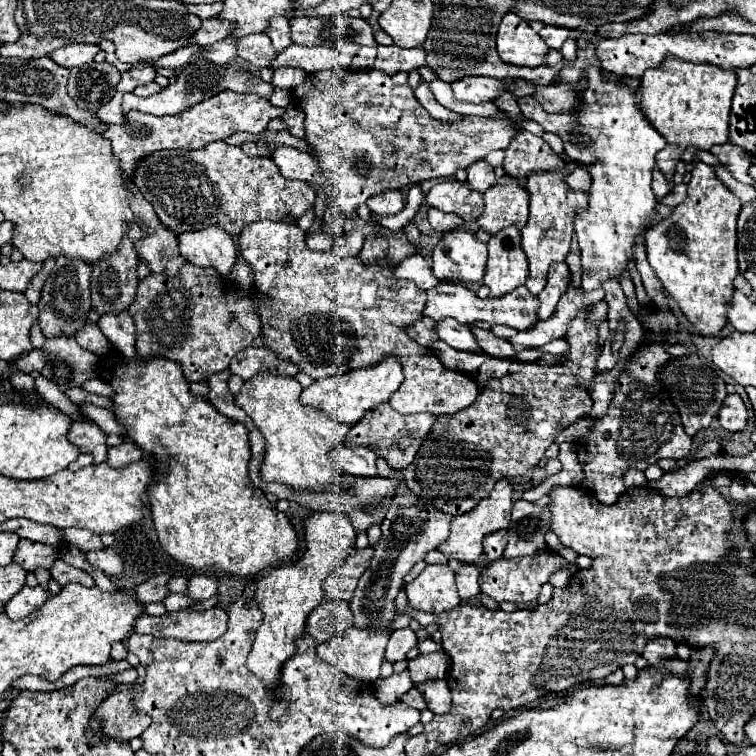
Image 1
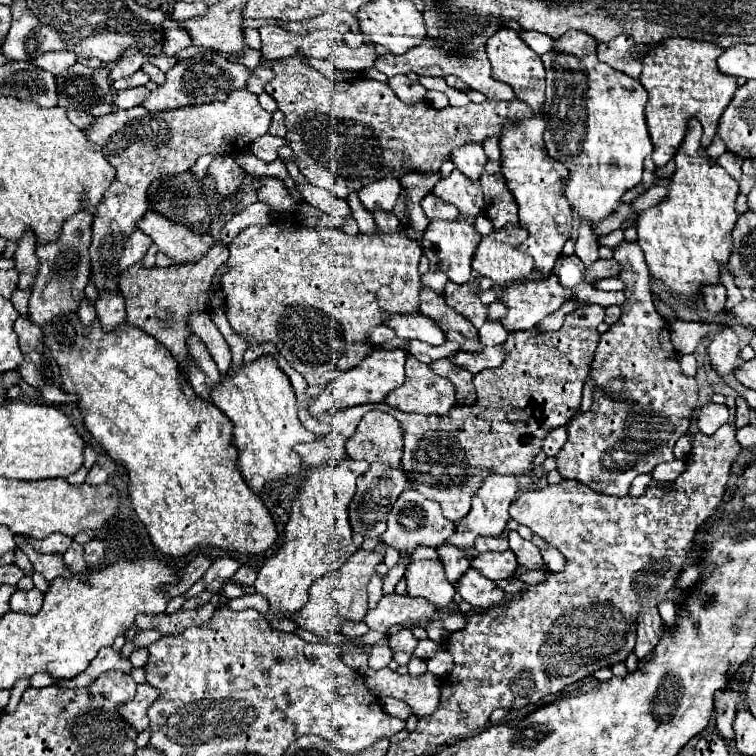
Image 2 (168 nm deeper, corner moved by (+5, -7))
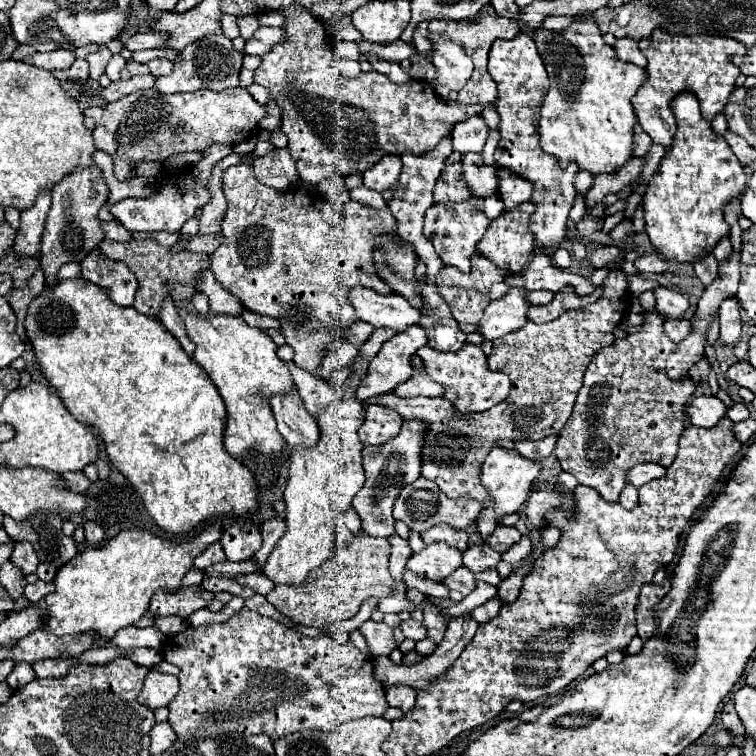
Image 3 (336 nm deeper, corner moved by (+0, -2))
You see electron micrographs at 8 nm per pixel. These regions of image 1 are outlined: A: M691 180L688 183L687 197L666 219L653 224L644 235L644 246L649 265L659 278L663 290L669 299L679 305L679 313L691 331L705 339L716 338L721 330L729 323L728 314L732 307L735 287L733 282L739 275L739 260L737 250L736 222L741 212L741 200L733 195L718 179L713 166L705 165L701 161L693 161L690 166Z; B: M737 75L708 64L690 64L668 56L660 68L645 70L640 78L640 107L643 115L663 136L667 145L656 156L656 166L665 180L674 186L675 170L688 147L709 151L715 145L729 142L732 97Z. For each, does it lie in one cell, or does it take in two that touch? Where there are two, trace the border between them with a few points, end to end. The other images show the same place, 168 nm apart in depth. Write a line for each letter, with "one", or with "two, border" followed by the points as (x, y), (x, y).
A: one
B: one

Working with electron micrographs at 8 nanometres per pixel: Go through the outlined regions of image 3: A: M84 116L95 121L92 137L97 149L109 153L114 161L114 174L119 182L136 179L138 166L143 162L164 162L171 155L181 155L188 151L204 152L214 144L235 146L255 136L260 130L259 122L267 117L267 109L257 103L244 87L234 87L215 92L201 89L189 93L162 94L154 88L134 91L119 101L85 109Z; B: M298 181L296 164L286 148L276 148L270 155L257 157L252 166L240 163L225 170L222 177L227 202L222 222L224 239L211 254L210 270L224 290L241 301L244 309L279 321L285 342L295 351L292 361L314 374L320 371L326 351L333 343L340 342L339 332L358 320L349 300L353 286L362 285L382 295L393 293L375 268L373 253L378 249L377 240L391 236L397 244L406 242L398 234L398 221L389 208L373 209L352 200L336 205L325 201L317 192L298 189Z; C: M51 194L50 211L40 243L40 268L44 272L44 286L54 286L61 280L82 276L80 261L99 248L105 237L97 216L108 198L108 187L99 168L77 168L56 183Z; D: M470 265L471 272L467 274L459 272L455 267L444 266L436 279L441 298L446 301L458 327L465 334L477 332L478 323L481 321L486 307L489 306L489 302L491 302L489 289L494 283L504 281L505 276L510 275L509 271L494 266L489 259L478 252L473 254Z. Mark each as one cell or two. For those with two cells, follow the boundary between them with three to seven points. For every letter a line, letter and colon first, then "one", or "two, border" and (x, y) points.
A: one
B: two, border (252, 166), (254, 176), (268, 186), (278, 190), (297, 188)
C: two, border (79, 263), (71, 260), (63, 264), (56, 272), (56, 276), (60, 280)
D: one

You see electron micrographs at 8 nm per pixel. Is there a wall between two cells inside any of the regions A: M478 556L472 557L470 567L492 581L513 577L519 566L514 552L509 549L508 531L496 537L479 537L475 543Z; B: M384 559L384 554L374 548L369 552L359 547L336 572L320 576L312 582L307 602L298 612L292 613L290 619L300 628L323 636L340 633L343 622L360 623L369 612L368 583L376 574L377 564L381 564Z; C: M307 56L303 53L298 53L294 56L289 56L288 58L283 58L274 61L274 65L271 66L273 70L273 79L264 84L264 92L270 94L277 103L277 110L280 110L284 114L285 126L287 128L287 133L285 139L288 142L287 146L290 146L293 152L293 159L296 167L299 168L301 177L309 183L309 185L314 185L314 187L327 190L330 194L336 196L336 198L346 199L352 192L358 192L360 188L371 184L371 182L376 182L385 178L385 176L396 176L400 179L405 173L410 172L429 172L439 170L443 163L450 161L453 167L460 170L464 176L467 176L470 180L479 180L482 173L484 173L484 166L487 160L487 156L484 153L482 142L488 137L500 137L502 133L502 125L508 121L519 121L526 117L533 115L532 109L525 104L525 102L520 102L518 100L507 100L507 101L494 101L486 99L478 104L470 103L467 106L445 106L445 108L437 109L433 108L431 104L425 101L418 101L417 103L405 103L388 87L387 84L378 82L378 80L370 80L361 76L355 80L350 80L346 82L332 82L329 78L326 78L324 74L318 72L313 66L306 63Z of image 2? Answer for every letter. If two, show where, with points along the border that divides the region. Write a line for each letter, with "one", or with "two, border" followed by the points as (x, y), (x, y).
A: two, border (509, 549), (500, 552), (479, 553)
B: one
C: two, border (481, 144), (476, 141), (469, 141), (455, 146), (450, 152), (450, 160)

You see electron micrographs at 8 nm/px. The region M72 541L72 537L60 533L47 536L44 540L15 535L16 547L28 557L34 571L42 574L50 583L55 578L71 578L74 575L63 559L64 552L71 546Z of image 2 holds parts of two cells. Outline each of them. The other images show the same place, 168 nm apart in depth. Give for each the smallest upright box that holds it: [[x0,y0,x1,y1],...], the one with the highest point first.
[[27,533,73,555],[15,535,72,582]]

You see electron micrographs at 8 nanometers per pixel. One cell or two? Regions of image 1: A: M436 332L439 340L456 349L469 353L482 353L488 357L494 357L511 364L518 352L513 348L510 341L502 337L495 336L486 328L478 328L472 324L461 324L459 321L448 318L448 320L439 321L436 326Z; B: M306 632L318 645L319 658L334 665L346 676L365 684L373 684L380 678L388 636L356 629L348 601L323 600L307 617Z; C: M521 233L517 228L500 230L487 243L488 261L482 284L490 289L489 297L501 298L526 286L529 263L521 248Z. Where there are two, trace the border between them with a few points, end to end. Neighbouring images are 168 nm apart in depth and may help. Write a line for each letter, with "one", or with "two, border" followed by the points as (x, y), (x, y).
A: two, border (468, 324), (476, 339), (484, 353)
B: two, border (353, 626), (338, 632), (318, 646)
C: one

